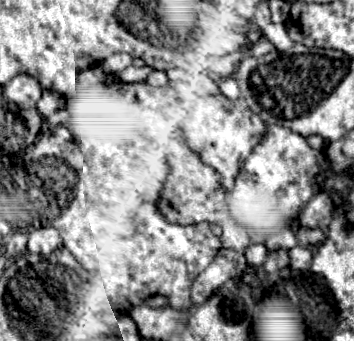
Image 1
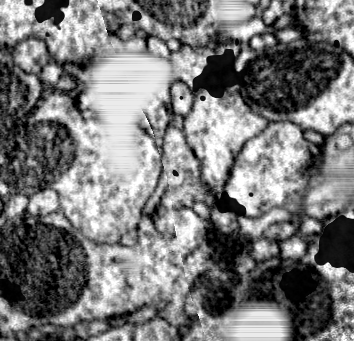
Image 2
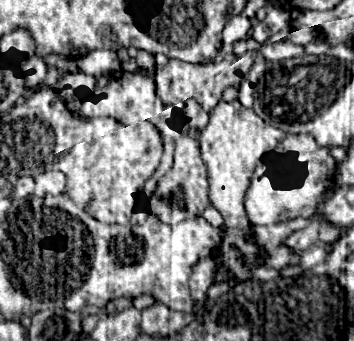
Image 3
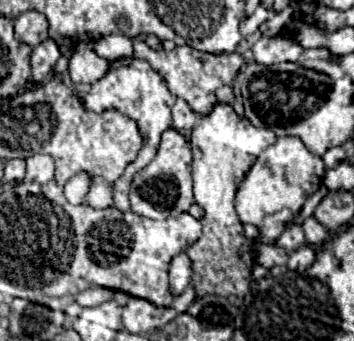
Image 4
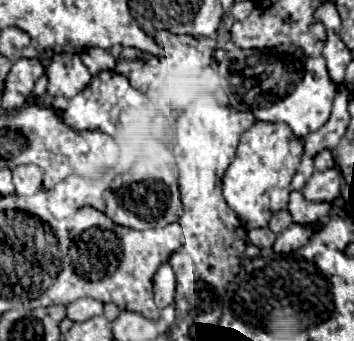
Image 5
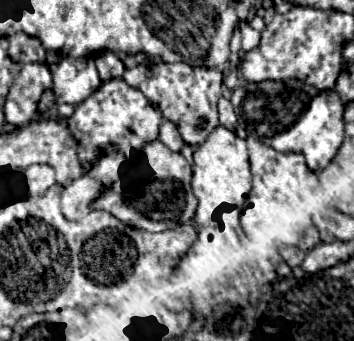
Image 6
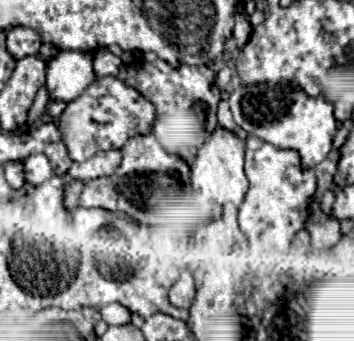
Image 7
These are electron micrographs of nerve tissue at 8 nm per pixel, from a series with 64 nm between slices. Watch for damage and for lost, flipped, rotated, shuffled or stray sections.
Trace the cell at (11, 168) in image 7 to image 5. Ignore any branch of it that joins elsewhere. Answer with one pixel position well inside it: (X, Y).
(3, 179)

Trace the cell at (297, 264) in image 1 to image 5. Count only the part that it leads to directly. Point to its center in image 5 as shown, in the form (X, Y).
(297, 236)

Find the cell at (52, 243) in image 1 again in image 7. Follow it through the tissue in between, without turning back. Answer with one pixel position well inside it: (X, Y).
(38, 168)

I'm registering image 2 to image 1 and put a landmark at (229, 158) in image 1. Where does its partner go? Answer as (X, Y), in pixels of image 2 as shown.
(223, 145)

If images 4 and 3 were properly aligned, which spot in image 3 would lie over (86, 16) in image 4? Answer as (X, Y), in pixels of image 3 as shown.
(71, 33)

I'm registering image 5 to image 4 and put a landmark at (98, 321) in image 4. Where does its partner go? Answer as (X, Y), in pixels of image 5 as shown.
(88, 333)

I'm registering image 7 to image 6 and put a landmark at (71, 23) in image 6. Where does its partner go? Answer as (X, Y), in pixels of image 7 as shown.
(68, 18)

